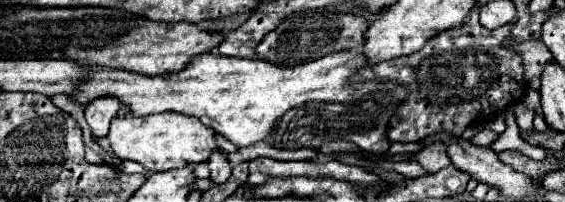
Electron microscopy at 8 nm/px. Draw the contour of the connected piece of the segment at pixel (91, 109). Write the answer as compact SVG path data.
M97 97L85 107L85 119L95 139L107 135L109 121L119 113L119 109L121 109L121 103L117 97Z

